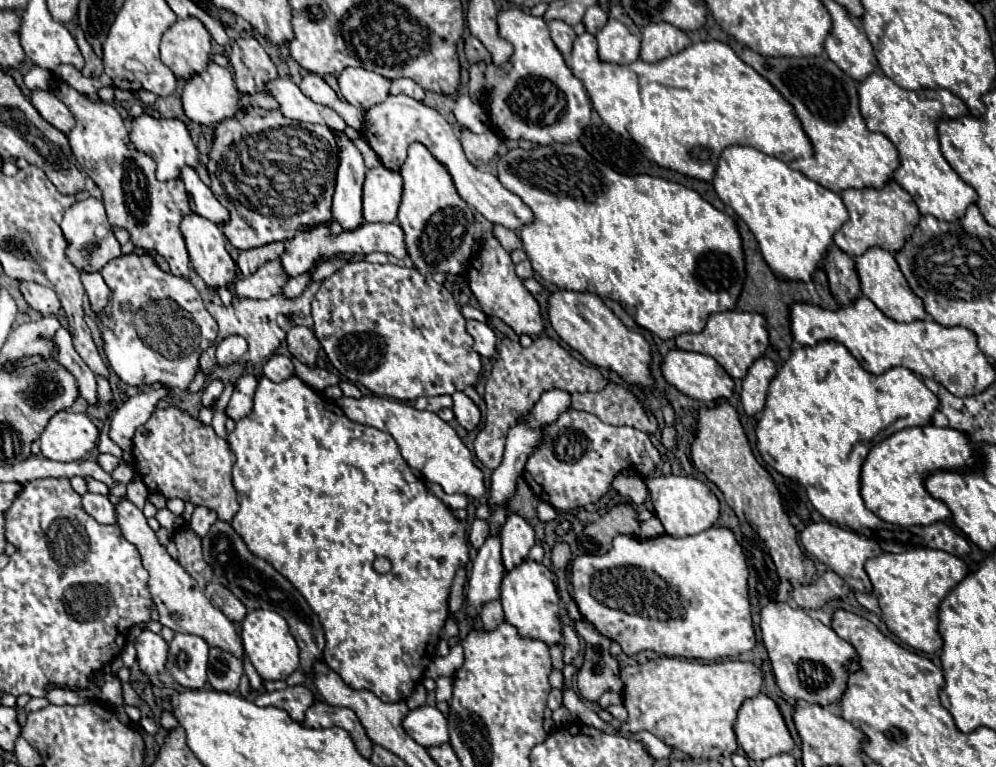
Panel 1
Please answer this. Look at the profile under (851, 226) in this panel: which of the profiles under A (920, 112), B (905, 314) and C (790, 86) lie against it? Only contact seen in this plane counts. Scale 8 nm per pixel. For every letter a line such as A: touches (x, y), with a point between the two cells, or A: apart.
A: touches (909, 194)
B: touches (873, 247)
C: touches (866, 187)

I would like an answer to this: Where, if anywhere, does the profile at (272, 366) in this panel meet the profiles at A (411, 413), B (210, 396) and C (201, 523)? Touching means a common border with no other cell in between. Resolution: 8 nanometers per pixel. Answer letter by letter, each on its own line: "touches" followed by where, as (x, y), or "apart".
A: apart
B: apart
C: apart

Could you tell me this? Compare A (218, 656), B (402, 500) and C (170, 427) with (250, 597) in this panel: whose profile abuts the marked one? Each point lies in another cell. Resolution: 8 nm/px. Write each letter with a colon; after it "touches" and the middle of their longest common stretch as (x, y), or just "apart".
A: apart
B: touches (288, 581)
C: touches (224, 520)

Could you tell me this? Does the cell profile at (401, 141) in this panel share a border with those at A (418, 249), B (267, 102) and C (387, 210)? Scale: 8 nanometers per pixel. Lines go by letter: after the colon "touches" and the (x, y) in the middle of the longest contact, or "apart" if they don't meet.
A: touches (446, 169)
B: apart
C: touches (390, 169)

